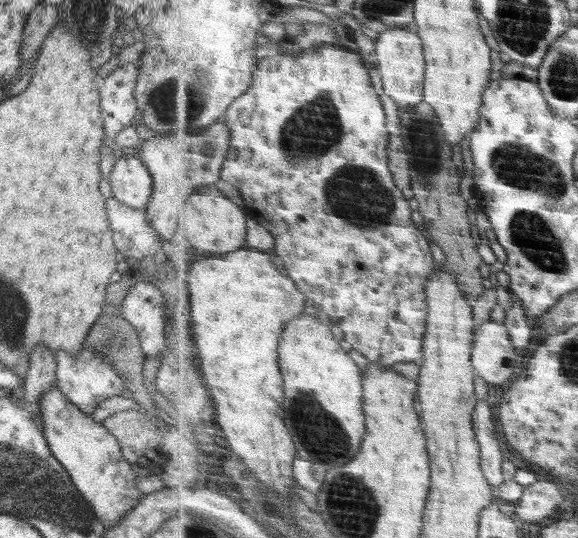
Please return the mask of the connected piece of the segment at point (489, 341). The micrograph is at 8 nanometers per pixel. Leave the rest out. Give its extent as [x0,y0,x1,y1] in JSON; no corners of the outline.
[473,319,520,386]

